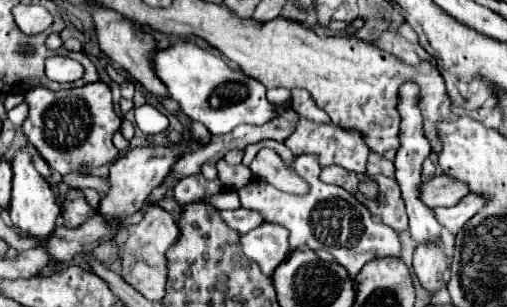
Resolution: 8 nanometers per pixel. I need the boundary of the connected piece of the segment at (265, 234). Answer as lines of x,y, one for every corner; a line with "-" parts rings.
262,223
254,231
240,237
242,251
248,259
258,263
264,275
272,275
274,269
286,259
288,231
274,223

